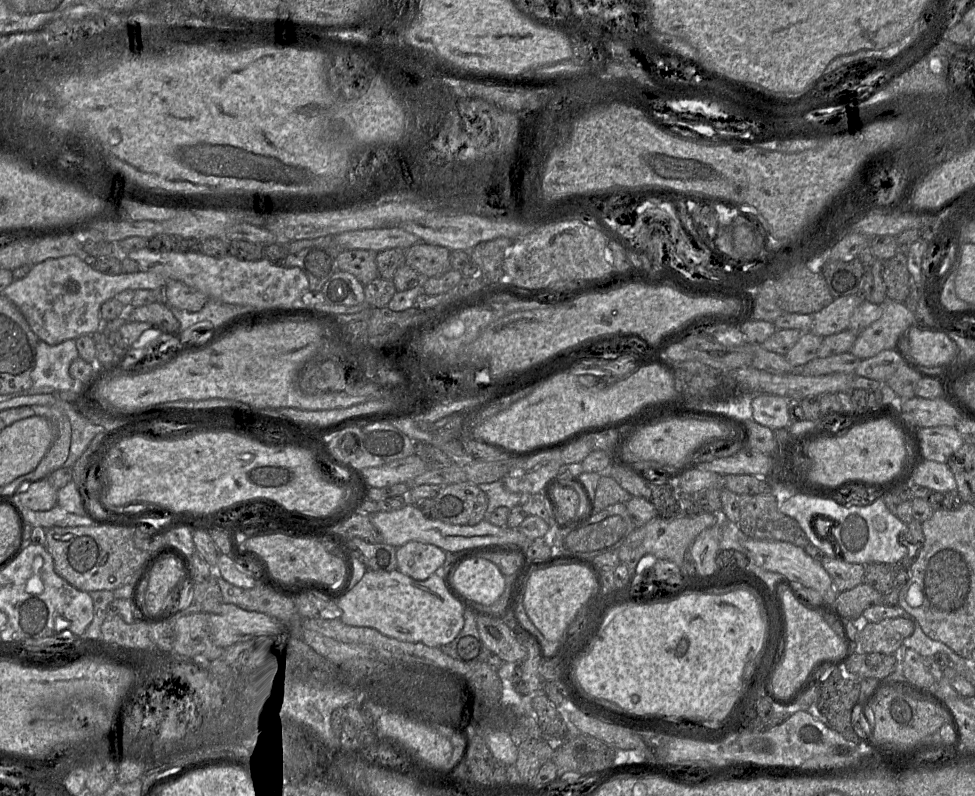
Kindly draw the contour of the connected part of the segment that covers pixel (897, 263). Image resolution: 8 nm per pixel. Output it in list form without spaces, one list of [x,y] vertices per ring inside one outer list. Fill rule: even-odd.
[[[898,251],[894,257],[883,261],[886,299],[904,302],[910,292],[910,273],[906,254]]]

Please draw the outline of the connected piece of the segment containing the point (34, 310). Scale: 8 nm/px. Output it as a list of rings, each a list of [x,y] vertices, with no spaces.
[[[69,255],[33,265],[24,278],[12,281],[2,296],[19,309],[40,340],[56,345],[99,332],[102,328],[101,305],[123,290],[163,289],[166,283],[164,277],[151,272],[107,275],[95,270],[80,257]]]

